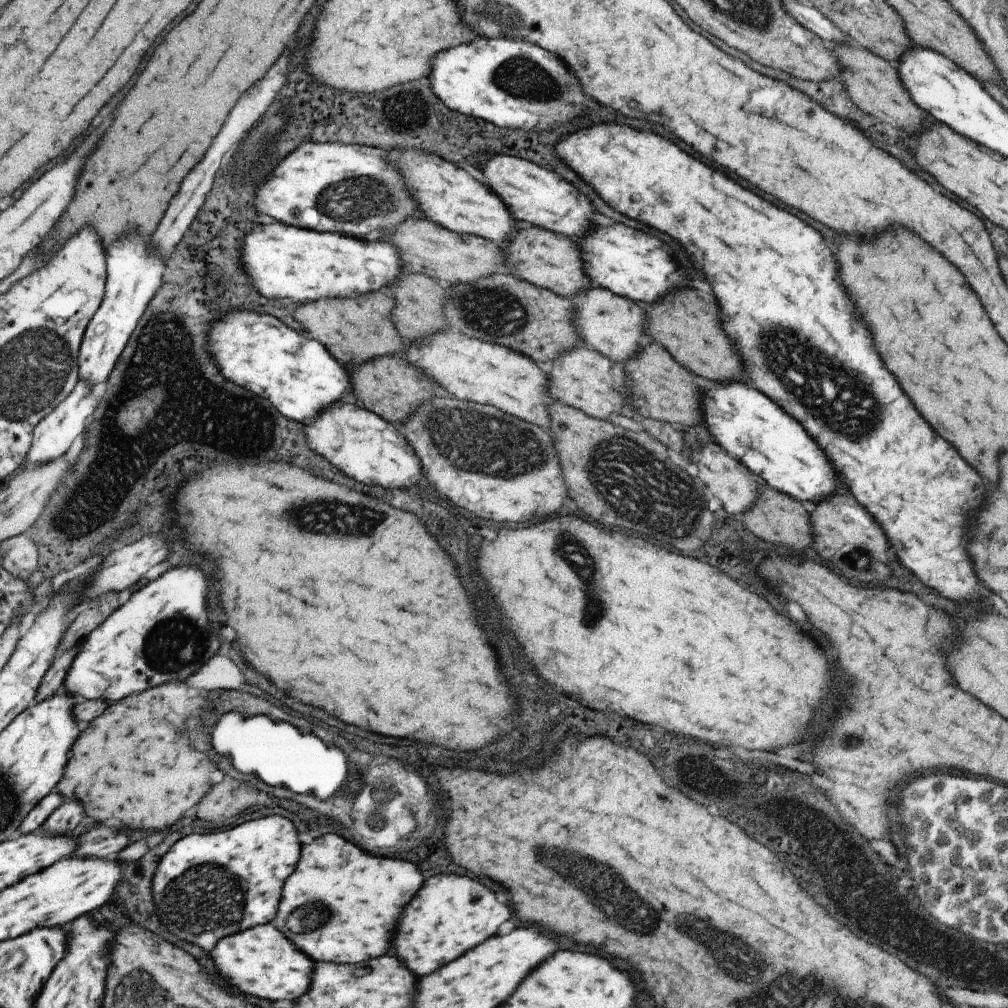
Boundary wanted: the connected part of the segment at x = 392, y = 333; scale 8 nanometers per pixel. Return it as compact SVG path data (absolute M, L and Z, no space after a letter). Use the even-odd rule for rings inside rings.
M375 290L353 298L319 298L313 302L301 302L293 316L313 340L328 349L340 365L349 368L379 356L405 355L405 342L401 342L390 319L393 306L395 300L390 294Z

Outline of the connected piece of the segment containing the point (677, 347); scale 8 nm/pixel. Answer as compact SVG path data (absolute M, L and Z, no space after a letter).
M685 288L675 296L667 294L645 306L647 320L643 324L643 332L700 382L739 382L743 376L743 366L733 342L719 324L717 312L717 302L711 292L705 294L695 288Z

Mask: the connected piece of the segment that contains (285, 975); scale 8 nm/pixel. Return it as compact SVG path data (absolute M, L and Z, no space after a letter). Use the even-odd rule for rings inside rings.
M271 924L251 926L243 932L231 934L219 940L219 944L215 944L208 953L213 966L219 968L219 974L231 986L241 990L241 994L271 1002L277 998L297 1000L301 994L305 994L309 990L311 970L315 966Z

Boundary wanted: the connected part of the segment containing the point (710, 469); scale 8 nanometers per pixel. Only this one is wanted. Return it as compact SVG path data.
M693 445L693 450L689 452L689 462L693 462L699 470L697 478L711 490L713 496L717 496L723 504L723 510L729 514L741 514L753 506L757 500L757 484L760 482L757 475L749 472L737 459L728 455L719 446Z

